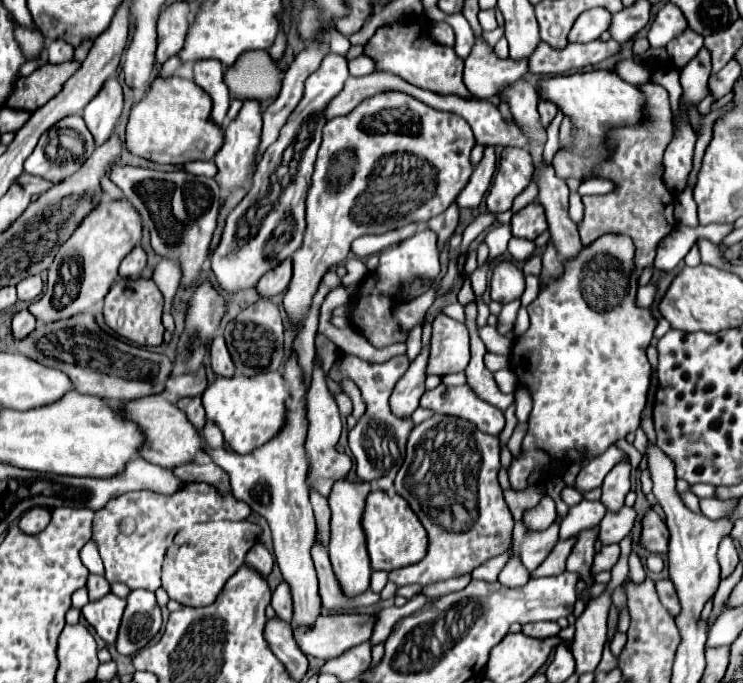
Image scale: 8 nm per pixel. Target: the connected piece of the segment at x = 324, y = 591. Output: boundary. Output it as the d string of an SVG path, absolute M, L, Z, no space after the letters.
M315 542L311 554L313 554L315 568L317 568L319 594L321 594L321 602L323 602L325 610L357 610L357 608L367 608L367 606L379 602L379 594L375 594L371 590L365 590L357 598L345 596L341 590L341 584L337 582L337 578L333 574L327 550Z

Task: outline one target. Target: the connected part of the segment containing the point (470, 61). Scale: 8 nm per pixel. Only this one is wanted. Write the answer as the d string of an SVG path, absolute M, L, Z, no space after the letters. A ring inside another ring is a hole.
M481 26L475 30L475 44L465 62L465 86L475 98L491 98L499 86L511 84L529 72L529 58L499 58L483 40Z

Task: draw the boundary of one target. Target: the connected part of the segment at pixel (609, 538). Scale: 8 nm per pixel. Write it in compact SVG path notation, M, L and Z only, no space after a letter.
M623 506L617 512L607 512L601 520L601 542L613 544L619 542L623 536L627 536L635 524L637 512L629 506Z

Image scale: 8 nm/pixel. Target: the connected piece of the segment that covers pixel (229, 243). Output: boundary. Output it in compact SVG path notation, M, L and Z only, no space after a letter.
M333 52L325 54L321 66L307 78L303 98L287 118L279 138L267 148L257 164L251 190L229 214L221 244L211 258L211 270L227 294L255 286L265 272L301 246L305 232L305 194L315 168L321 130L327 122L323 108L341 92L347 76L347 58Z

